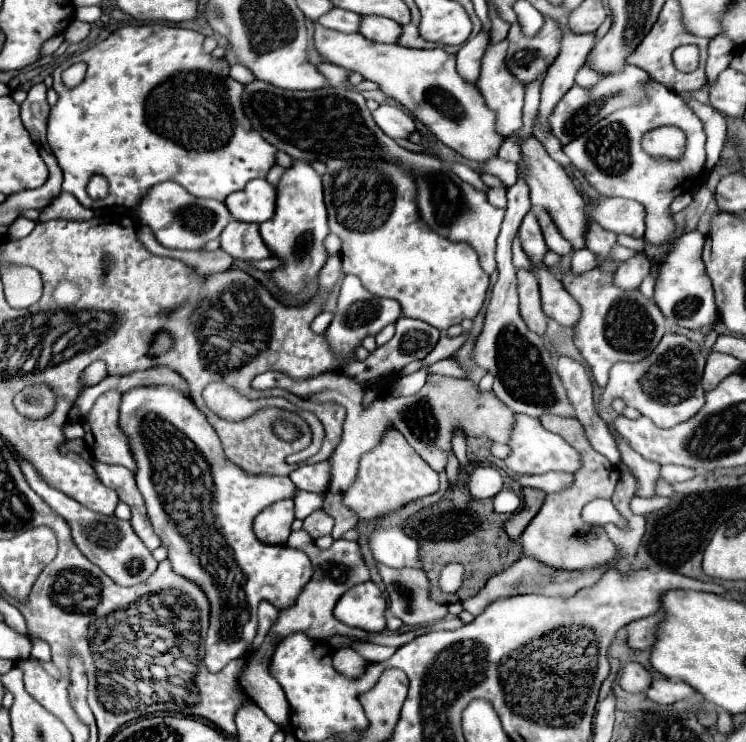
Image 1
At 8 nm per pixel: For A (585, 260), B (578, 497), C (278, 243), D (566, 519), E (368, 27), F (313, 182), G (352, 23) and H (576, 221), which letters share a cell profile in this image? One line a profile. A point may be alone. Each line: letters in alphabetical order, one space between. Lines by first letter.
A
B D
C F
E
G
H

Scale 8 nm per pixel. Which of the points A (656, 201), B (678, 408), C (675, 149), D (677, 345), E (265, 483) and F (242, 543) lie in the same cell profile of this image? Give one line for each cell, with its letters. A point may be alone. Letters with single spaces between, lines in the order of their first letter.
A
B D
C
E F

